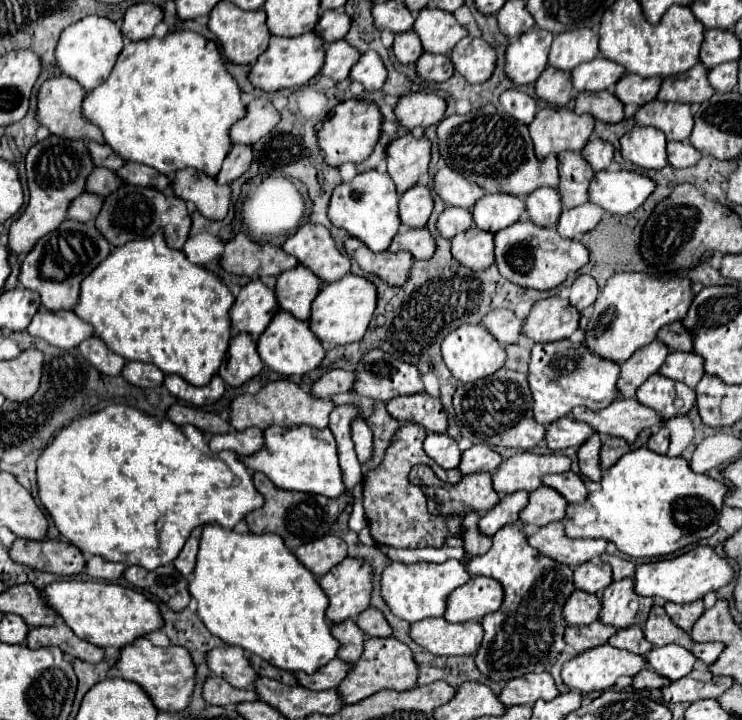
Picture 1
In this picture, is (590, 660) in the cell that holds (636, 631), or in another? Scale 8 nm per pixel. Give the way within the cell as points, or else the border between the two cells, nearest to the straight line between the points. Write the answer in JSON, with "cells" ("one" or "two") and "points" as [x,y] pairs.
{"cells":"two","points":[[608,643],[610,644],[610,646],[613,646],[614,648],[621,648],[622,650],[632,652],[632,654],[639,654],[640,656],[645,657]]}

